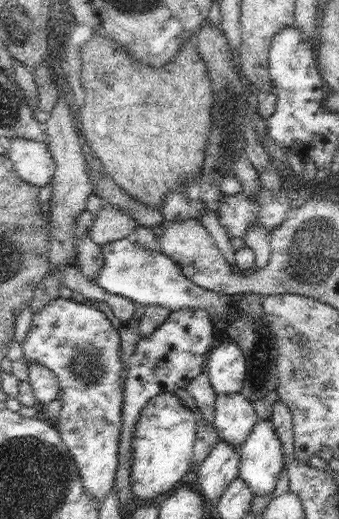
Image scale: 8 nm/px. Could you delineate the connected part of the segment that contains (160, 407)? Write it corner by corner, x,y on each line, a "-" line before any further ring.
164,392
149,398
139,412
139,422
133,436
133,464
130,489
135,503
145,502
171,488
187,474
193,461
194,442
197,438
193,411
175,393

